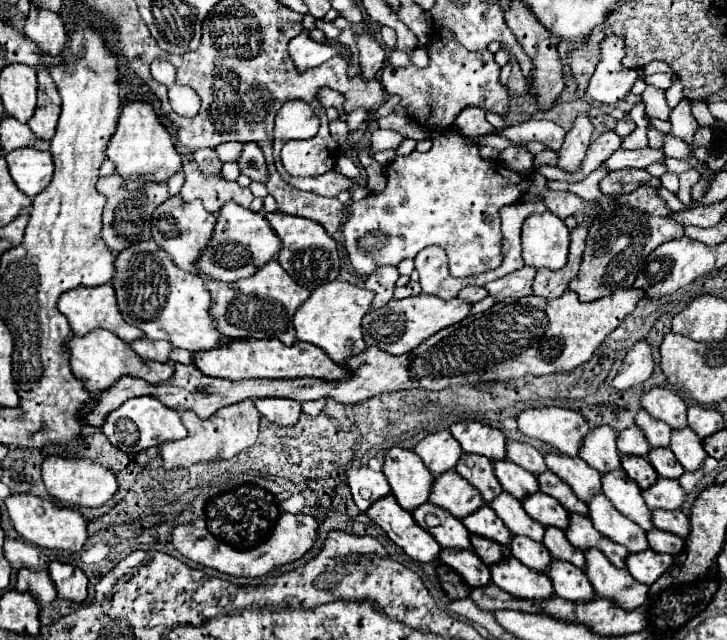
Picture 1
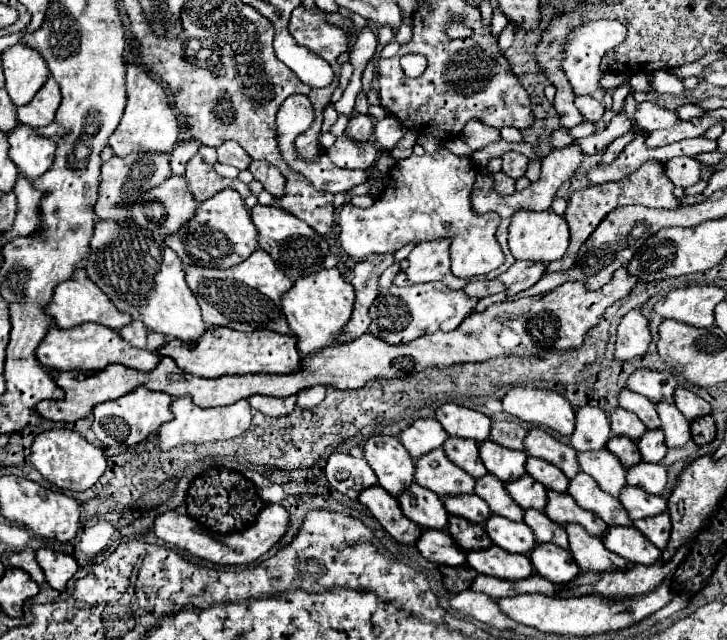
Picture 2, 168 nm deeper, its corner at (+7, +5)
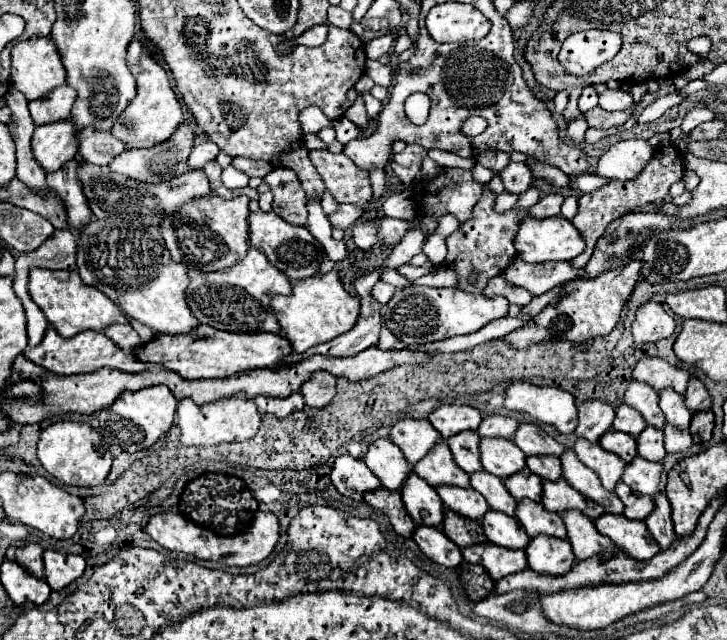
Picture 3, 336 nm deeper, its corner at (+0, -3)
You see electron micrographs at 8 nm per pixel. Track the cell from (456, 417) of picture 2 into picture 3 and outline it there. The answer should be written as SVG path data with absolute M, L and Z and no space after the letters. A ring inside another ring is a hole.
M443 404L435 412L431 412L427 416L427 420L447 440L449 436L459 434L463 430L477 430L479 424L481 424L481 414L473 406Z

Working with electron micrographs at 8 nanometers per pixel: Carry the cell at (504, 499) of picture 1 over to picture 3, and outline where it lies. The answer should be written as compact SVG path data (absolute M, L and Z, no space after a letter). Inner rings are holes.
M475 472L471 474L471 486L481 492L489 504L489 508L493 510L499 510L507 516L513 516L515 514L515 506L517 502L513 500L513 496L507 492L505 484L501 478L493 476L491 472Z

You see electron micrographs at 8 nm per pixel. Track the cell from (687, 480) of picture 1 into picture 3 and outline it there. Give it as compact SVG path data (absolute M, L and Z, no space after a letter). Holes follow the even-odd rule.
M665 422L663 436L665 436L665 448L667 448L667 452L685 452L687 448L693 446L691 434L679 432L679 430L673 428L673 424L669 424L669 422Z

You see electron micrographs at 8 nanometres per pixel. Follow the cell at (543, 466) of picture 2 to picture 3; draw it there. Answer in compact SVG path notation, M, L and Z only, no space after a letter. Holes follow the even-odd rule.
M529 456L527 466L541 478L547 480L561 478L561 460L557 456Z

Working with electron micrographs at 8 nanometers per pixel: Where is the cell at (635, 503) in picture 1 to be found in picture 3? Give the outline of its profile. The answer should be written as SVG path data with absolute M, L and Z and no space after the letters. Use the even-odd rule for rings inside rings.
M579 440L575 442L575 452L579 456L579 460L589 466L601 480L601 484L607 490L613 490L615 484L621 480L625 462L621 458L617 458L611 452L605 452L599 444L589 444L587 440Z

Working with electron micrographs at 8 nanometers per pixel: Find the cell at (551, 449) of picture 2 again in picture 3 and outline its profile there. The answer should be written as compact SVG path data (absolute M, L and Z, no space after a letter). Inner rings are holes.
M519 422L513 440L527 456L543 456L543 454L561 456L565 450L563 444L559 444L553 436L545 434L537 424L531 422Z

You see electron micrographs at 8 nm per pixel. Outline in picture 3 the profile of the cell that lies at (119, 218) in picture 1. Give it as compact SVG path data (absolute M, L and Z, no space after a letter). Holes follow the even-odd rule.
M179 124L177 132L173 132L173 136L153 148L135 148L135 150L125 150L121 156L117 156L109 168L113 168L113 172L121 172L129 178L135 180L143 180L143 182L165 182L171 180L173 176L181 176L187 170L187 160L193 148L193 140L195 140L197 132L193 126L189 124Z

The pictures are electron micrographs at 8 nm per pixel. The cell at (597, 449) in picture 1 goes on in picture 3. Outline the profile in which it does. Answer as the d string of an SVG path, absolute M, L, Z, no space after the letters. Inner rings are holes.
M585 400L579 406L579 426L575 434L589 442L599 442L599 438L613 428L613 418L615 410L605 400Z

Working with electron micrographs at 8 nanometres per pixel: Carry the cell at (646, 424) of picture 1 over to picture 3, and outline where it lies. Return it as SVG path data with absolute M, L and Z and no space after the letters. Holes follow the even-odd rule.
M631 380L623 402L633 406L635 410L639 410L647 424L651 424L655 428L663 428L665 414L659 408L659 394L657 394L657 390L649 388L649 384L641 384L639 380Z

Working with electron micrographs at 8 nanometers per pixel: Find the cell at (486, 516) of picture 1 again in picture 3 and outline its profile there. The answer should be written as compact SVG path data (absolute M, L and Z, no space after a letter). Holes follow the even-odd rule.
M441 486L437 488L437 494L441 496L443 504L471 520L481 520L483 514L489 510L485 498L473 490L473 488L453 488L453 486Z

